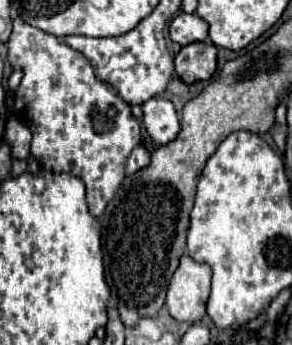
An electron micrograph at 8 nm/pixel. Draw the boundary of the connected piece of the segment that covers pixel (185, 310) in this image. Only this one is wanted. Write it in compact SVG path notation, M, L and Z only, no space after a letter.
M186 254L182 256L166 296L166 308L176 322L194 324L204 318L210 296L210 276L212 270L206 264L198 264Z

